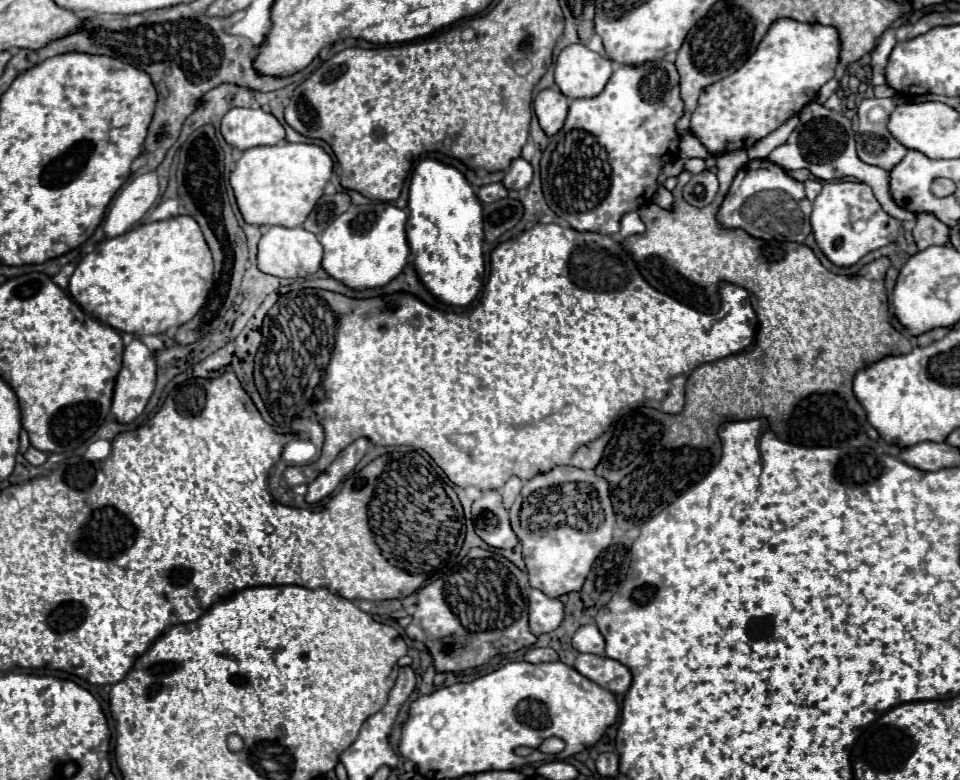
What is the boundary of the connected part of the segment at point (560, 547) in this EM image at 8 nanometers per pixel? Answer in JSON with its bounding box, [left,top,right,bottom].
[510,467,616,599]

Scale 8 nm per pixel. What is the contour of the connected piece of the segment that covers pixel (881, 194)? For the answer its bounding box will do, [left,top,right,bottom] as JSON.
[768,101,916,221]

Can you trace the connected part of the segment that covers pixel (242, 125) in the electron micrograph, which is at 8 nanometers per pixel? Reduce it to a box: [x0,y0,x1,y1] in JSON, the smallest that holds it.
[220,109,284,151]

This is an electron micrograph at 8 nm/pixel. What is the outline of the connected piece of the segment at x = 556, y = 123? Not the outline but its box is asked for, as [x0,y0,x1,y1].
[534,87,570,137]

